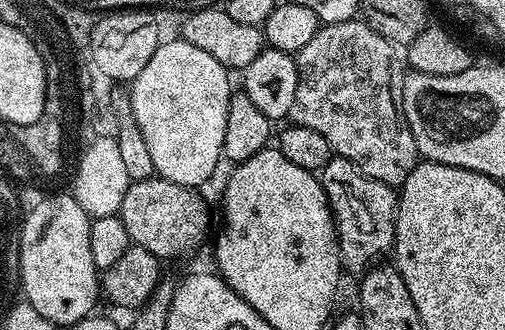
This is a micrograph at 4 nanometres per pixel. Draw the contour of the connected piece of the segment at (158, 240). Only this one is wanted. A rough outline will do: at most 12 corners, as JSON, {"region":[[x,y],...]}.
{"region":[[158,176],[132,181],[118,216],[161,260],[206,240],[199,192]]}

